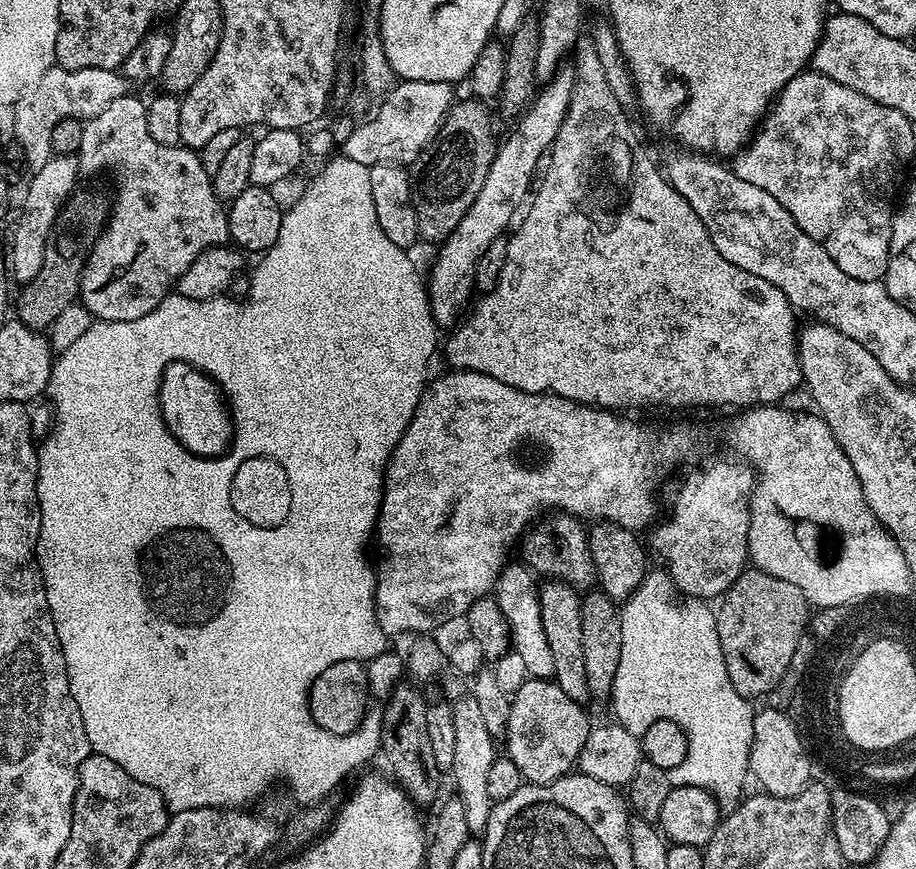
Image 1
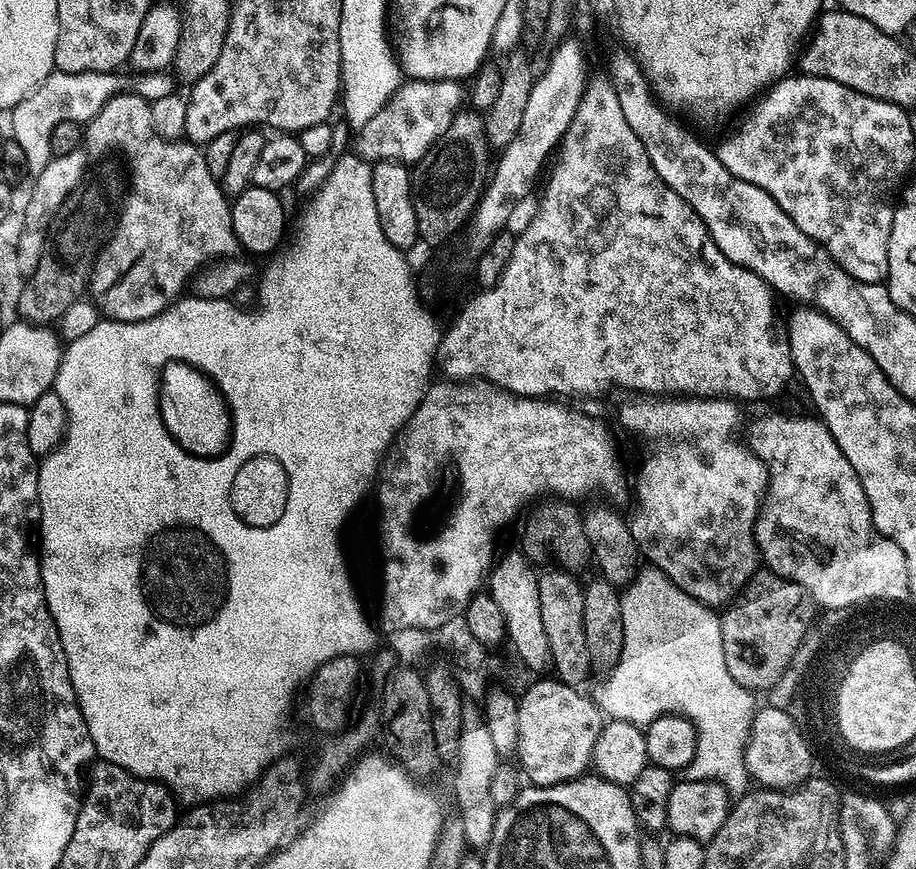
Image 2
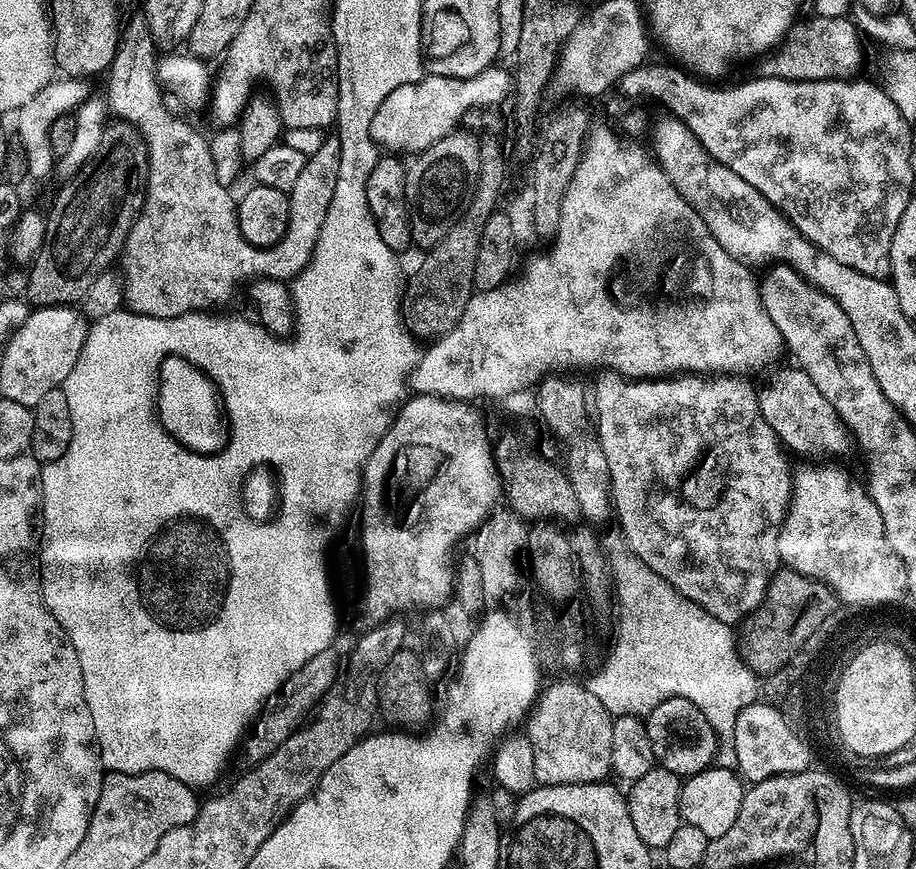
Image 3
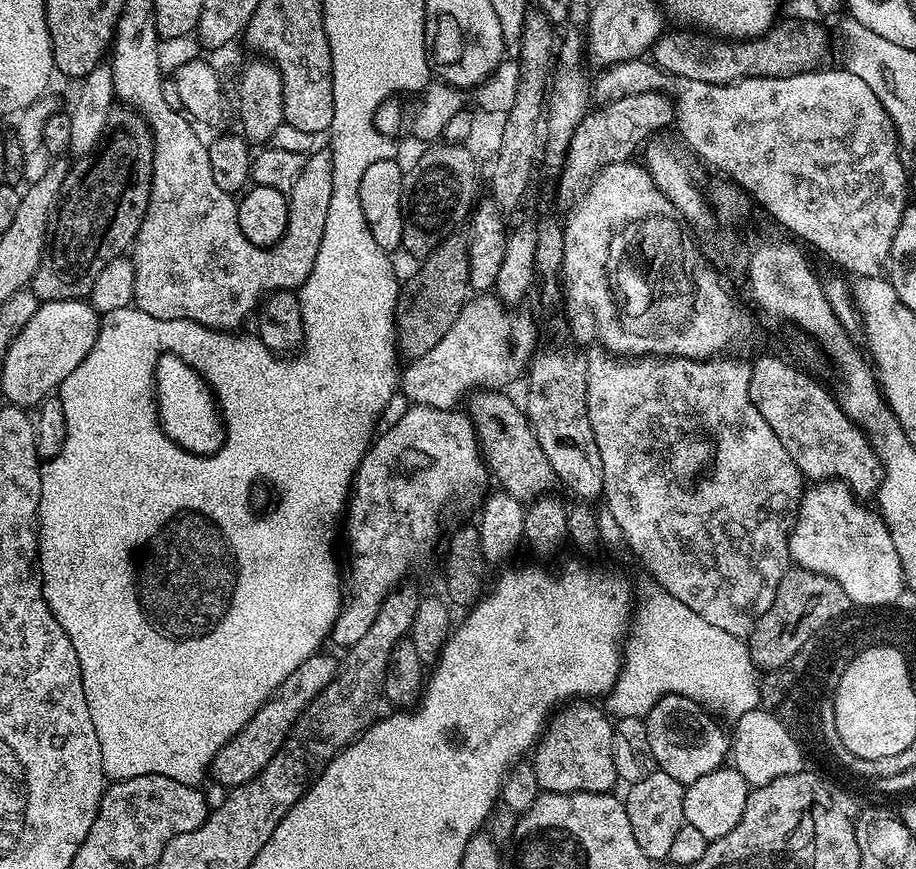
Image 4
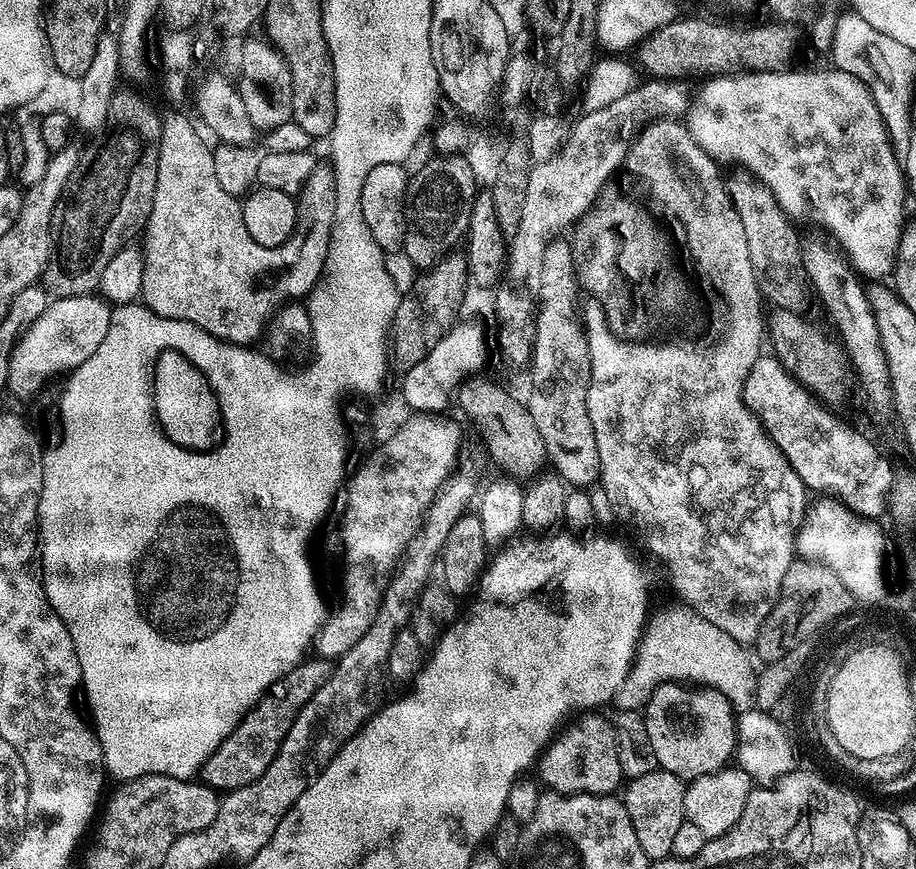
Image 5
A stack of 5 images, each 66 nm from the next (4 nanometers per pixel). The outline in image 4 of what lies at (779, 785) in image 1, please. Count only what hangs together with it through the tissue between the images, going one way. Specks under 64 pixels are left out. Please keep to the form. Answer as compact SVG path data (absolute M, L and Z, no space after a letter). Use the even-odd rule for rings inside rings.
M756 707L748 713L742 714L734 720L736 729L730 732L730 764L746 778L752 788L761 788L769 784L773 777L784 772L789 776L800 772L800 755L803 754L802 746L792 737L792 732L776 716L771 716L771 711L763 707Z

